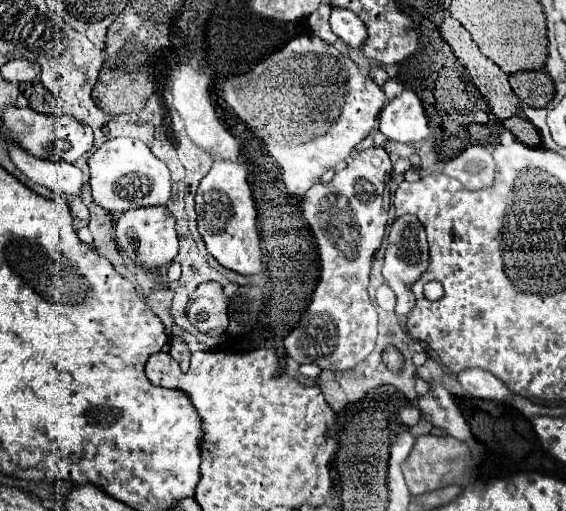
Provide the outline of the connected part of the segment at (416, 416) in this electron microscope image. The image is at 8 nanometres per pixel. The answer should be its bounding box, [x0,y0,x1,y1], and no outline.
[399,406,421,426]

